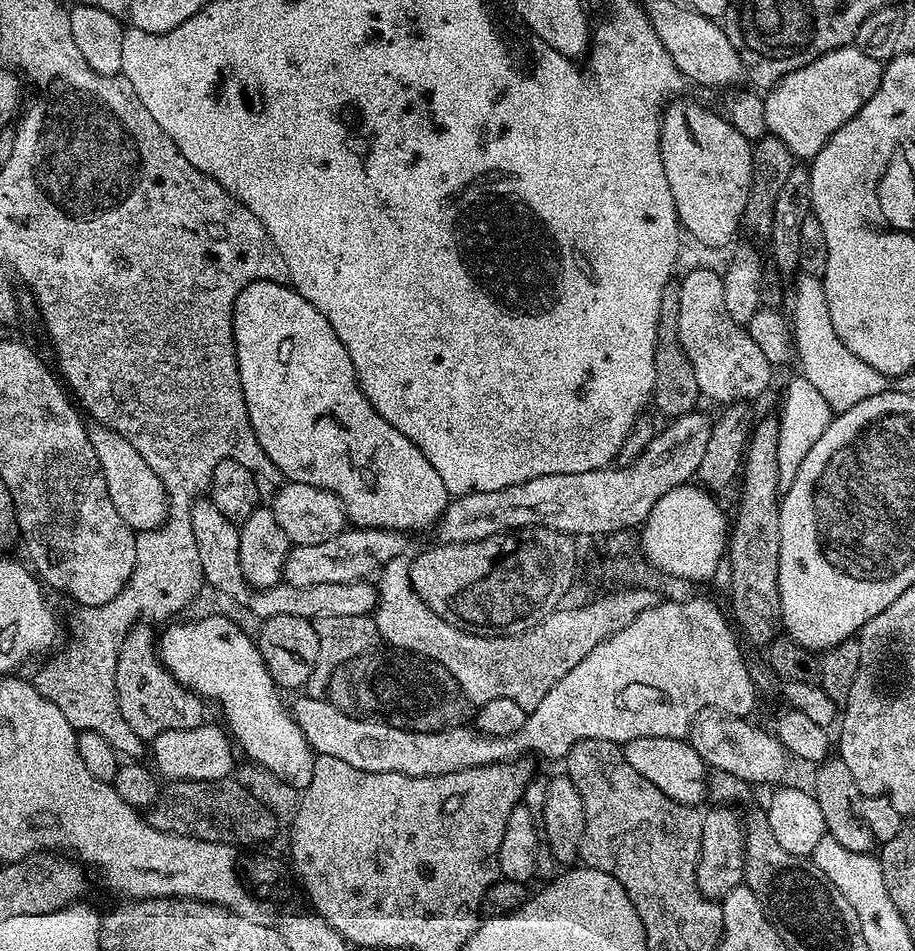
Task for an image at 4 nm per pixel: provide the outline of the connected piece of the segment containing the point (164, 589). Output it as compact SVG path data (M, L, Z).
M195 554L137 559L132 577L109 604L75 609L77 612L69 618L68 628L66 624L66 632L72 637L64 648L64 656L53 655L53 660L45 668L38 669L36 677L31 677L30 682L42 698L54 702L54 706L66 714L66 722L70 722L73 728L81 733L101 735L121 757L140 758L146 752L145 741L130 730L118 706L118 650L130 629L145 618L157 622L179 617L176 615L199 594L203 584L202 562Z

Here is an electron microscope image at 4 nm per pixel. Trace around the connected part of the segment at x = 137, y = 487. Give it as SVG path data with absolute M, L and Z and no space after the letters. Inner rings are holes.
M93 423L88 428L90 446L94 446L94 455L98 457L98 466L102 466L102 478L106 478L106 490L110 490L110 502L114 502L114 510L118 510L122 522L130 526L133 532L143 534L152 532L159 524L163 525L168 518L168 493L164 484L146 466L146 458L126 442L113 428L105 424Z

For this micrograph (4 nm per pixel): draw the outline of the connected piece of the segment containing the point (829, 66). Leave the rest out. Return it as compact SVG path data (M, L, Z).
M855 46L835 48L826 54L822 54L814 62L786 74L777 84L767 89L763 97L765 106L765 126L773 137L779 137L800 162L811 161L818 150L828 141L835 132L858 110L862 110L864 103L872 97L874 90L878 90L880 79L884 73L884 64L862 54Z

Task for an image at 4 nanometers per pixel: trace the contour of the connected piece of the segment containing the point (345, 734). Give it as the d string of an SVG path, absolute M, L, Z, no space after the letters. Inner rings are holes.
M696 596L693 600L668 600L665 599L658 606L654 606L650 610L642 610L642 614L638 614L638 618L634 618L634 622L630 622L630 626L626 626L622 630L618 630L618 634L614 634L610 638L606 638L598 646L594 646L594 650L590 650L590 654L586 654L586 658L582 658L582 662L578 662L578 666L574 666L574 670L570 670L570 674L566 674L566 678L562 678L552 689L550 694L546 694L546 698L542 698L542 702L538 702L538 706L534 706L527 713L525 724L520 730L508 737L488 736L486 733L477 730L472 726L462 728L451 728L450 730L442 730L441 732L407 732L401 728L395 728L389 724L383 724L380 720L359 720L353 716L348 716L342 710L338 710L333 704L325 699L315 700L309 696L301 695L300 701L296 705L291 705L290 711L296 725L302 730L302 734L306 734L306 742L310 742L313 752L317 756L329 756L330 758L342 758L342 762L346 762L346 766L354 766L358 770L366 770L367 772L389 772L390 774L406 774L407 776L441 776L442 774L454 774L458 770L470 770L478 766L486 766L487 764L510 764L513 760L521 759L522 754L528 753L533 757L545 756L548 760L556 760L567 757L568 751L583 740L605 740L611 744L626 745L634 738L674 738L683 740L688 735L690 726L694 722L694 718L704 708L717 708L731 716L751 717L753 714L752 707L756 704L757 685L754 683L749 665L744 665L744 656L740 653L740 646L736 642L737 633L734 631L733 625L730 623L729 617L715 604L712 600L703 600L702 597Z

